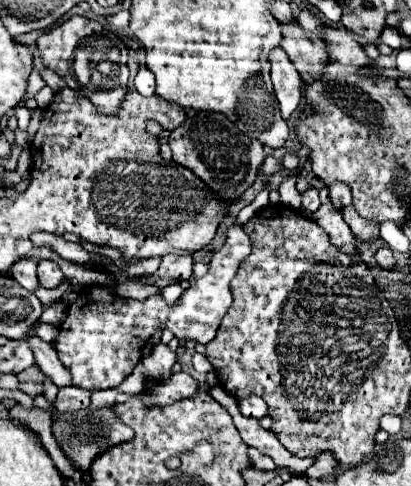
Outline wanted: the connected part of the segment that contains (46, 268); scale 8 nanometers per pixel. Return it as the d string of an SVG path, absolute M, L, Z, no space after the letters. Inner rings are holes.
M41 260L39 262L39 268L37 268L37 276L39 276L39 282L45 286L45 288L55 288L57 284L63 282L63 272L59 270L59 266L51 260Z

